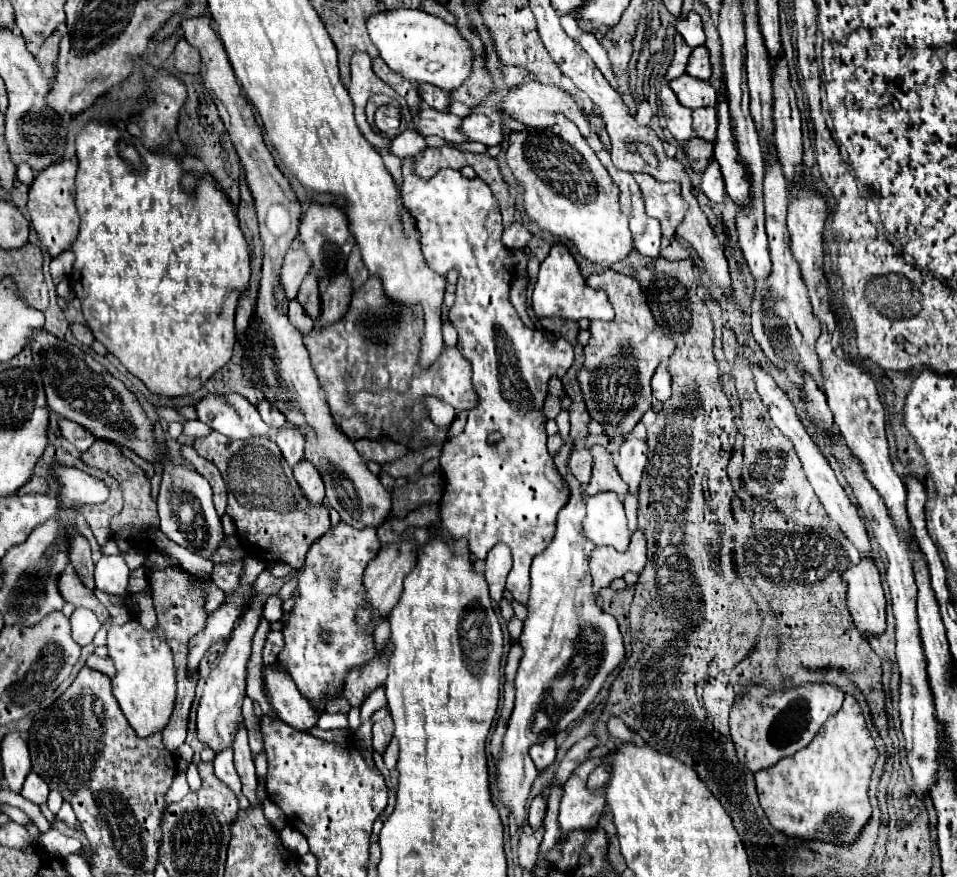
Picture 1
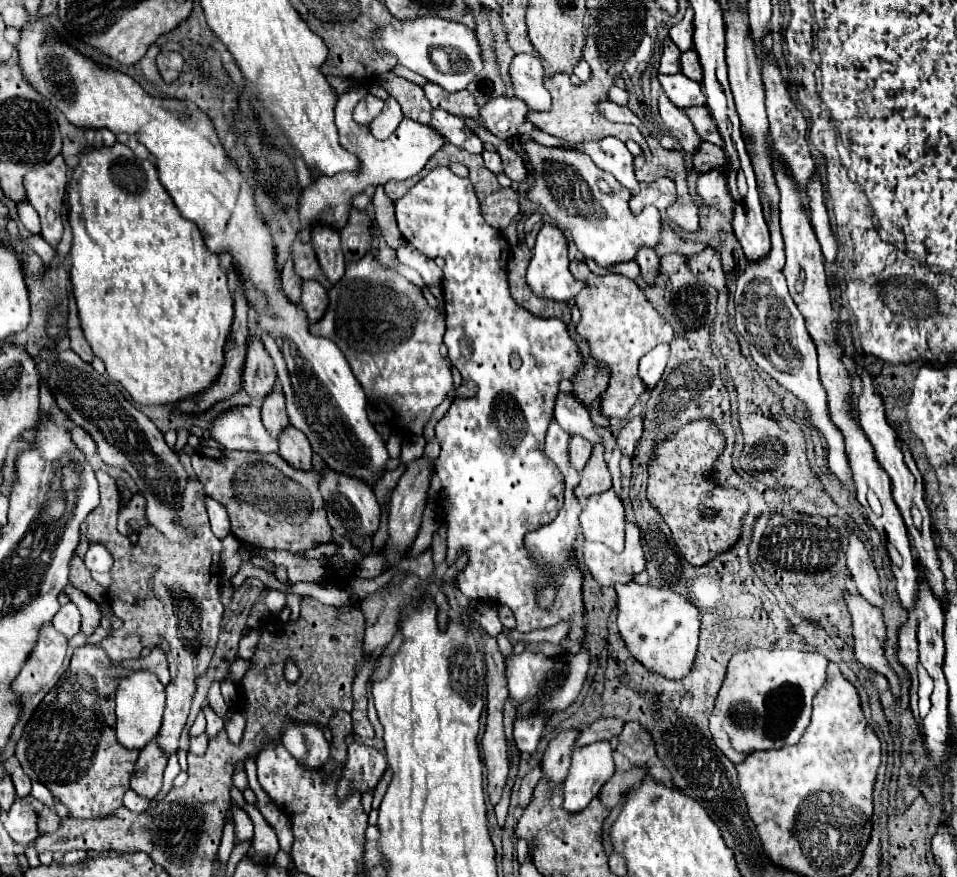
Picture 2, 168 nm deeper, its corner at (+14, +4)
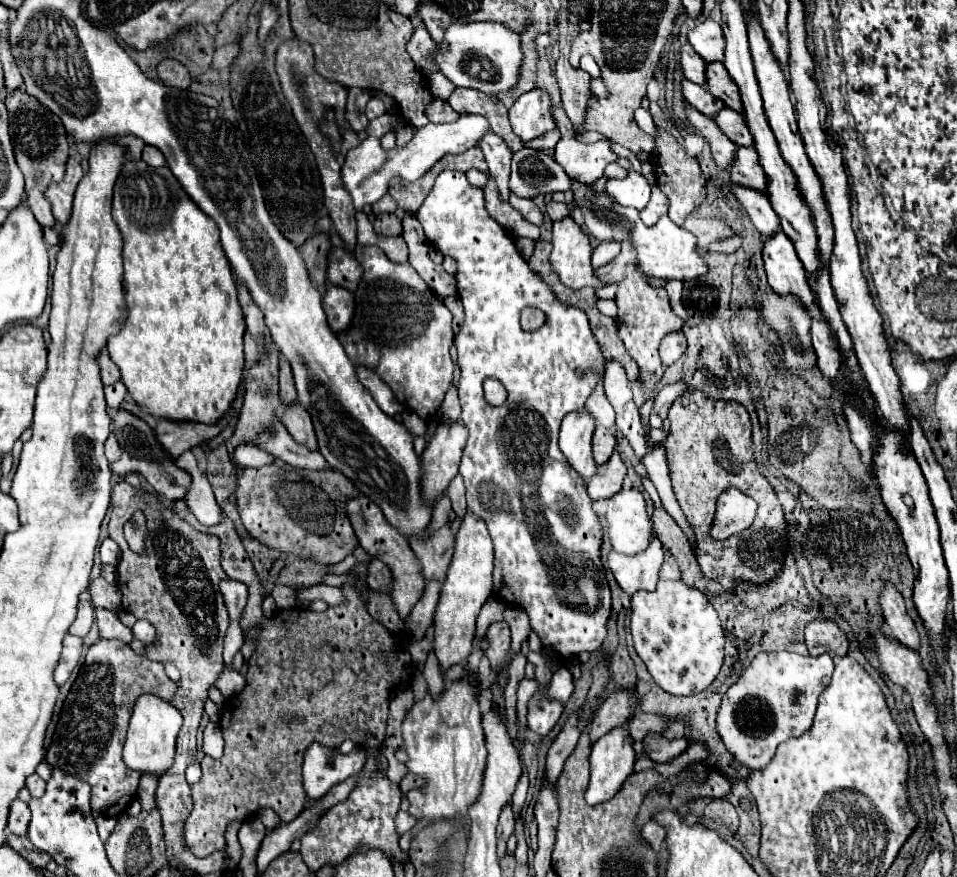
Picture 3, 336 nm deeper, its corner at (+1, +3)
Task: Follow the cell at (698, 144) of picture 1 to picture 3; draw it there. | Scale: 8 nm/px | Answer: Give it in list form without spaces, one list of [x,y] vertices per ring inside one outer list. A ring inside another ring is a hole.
[[[740,147],[736,161],[730,167],[730,179],[734,185],[746,185],[766,193],[766,173],[758,165],[758,153],[754,147]]]

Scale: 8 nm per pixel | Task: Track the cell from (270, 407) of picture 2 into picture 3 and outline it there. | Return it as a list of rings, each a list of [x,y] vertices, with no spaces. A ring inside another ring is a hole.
[[[280,357],[280,397],[284,399],[284,403],[292,403],[296,399],[296,387],[286,357]]]

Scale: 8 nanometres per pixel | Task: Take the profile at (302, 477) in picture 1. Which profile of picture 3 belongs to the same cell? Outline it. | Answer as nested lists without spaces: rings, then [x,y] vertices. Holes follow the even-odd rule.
[[[298,401],[290,403],[282,415],[282,423],[288,429],[288,433],[294,437],[294,441],[306,445],[308,449],[318,449],[314,427],[310,421],[310,413],[298,405]]]

